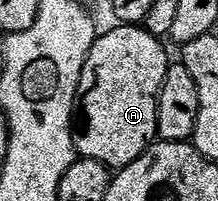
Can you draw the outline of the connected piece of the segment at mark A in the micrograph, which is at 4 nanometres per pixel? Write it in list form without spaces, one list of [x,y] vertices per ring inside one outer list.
[[[115,24],[115,29],[103,32],[94,40],[92,51],[88,51],[88,59],[84,63],[84,71],[80,75],[80,83],[78,84],[78,95],[74,103],[74,120],[72,128],[74,131],[74,147],[78,157],[87,157],[88,159],[96,159],[100,163],[109,165],[111,170],[117,171],[131,165],[136,159],[140,159],[142,154],[155,144],[158,137],[158,96],[160,95],[160,87],[164,83],[164,75],[172,64],[172,58],[166,54],[166,49],[159,38],[152,36],[142,25],[123,25]]]

